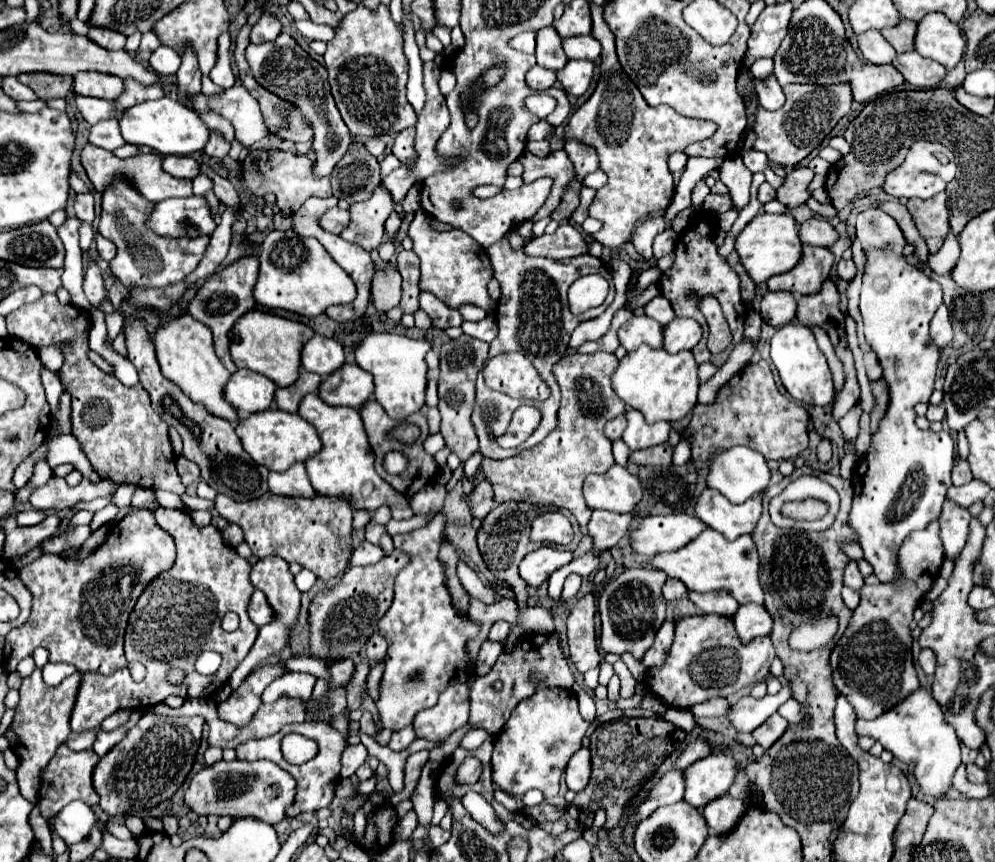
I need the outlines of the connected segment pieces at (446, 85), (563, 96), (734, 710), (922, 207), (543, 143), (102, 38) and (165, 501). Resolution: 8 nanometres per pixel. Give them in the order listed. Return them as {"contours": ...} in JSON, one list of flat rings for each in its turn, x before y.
{"contours":[[[444,68,442,74,440,74,440,92,446,96,454,90,454,86,456,86,456,76,450,70]],[[555,87,549,88,546,93,552,94,556,98,556,110,548,116,548,122,552,122,552,126,560,126,570,116,570,100,568,100,568,94,564,90]],[[788,684,782,686,782,690,776,696,764,696,760,700,752,696,742,696,738,704,730,708,730,722,738,732,754,732,764,720,768,720,780,704,784,704,790,698]],[[940,192,932,200,920,200,920,198,910,198,908,200,908,210,924,236,930,254,938,252,946,234,950,232,948,224,948,208,946,208,946,192]],[[540,140,540,142,528,142,528,152,532,152,538,158,546,158,552,150,550,150,550,142,548,140]],[[92,26,90,32,88,32,90,40,94,40,98,46,102,48,108,48,108,50,122,50,124,44,126,44,126,36,116,32,116,30,110,30,110,28,98,28,98,26]],[[156,490,155,494,158,498,159,504,164,508,177,510,183,510,186,508,186,506,179,499,179,496,174,493,163,490]]]}

